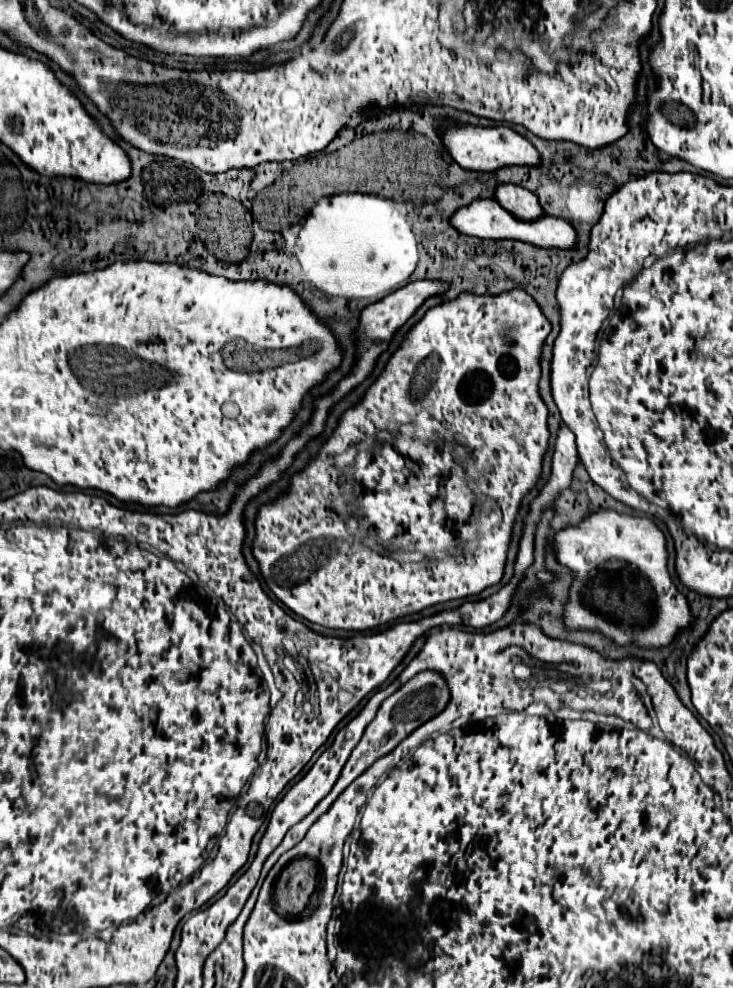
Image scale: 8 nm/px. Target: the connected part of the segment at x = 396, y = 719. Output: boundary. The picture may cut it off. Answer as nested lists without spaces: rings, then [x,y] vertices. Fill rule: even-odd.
[[[419,672],[415,678],[411,678],[405,686],[401,686],[395,694],[391,694],[379,708],[375,720],[367,726],[361,742],[357,744],[357,748],[351,752],[345,768],[343,768],[343,776],[353,776],[353,780],[365,772],[377,758],[389,754],[403,738],[407,738],[415,728],[419,728],[421,724],[425,724],[427,720],[435,718],[439,712],[445,710],[445,706],[451,700],[451,692],[449,692],[449,684],[445,680],[445,676],[441,672]]]

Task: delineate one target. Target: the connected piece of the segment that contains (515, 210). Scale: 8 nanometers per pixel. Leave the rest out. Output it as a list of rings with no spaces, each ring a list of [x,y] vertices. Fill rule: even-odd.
[[[499,184],[495,188],[495,200],[521,220],[533,220],[543,214],[537,196],[517,184]]]

